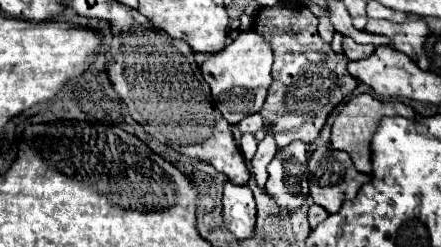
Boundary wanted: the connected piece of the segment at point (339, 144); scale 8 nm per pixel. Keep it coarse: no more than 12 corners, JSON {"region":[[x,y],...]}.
{"region":[[357,95],[335,117],[331,147],[371,173],[383,117],[415,119],[401,101]]}

